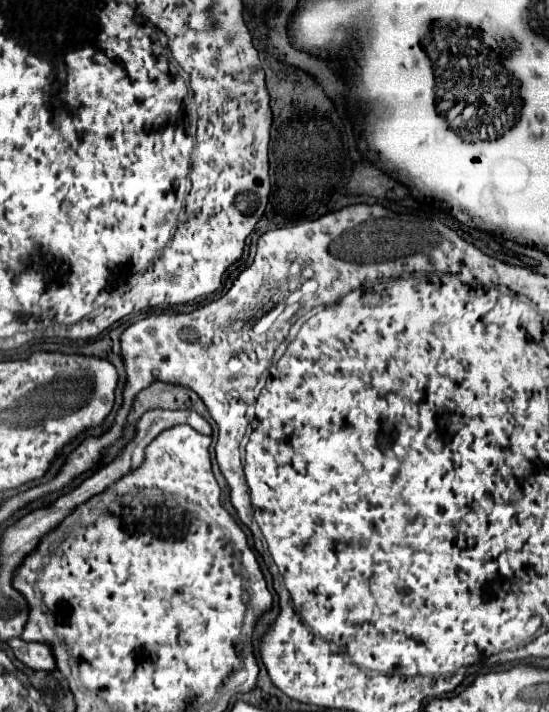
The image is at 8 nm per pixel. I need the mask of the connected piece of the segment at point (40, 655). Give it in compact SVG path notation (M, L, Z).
M21 638L9 640L9 646L13 648L15 656L33 670L55 670L55 656L49 644L45 642L23 642Z

